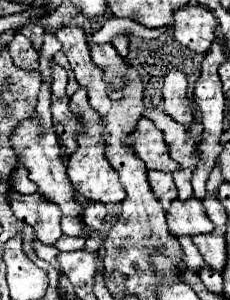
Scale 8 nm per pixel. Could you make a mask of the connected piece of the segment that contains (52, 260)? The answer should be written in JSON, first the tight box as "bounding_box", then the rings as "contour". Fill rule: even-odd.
{"bounding_box":[34,241,64,275],"contour":[[[34,241],[34,249],[36,249],[36,255],[38,255],[40,259],[48,261],[54,269],[58,269],[60,275],[64,275],[64,273],[62,273],[62,267],[60,267],[60,263],[58,263],[58,253],[60,253],[60,251],[58,251],[54,245],[42,245],[40,241]]]}

